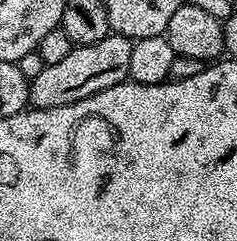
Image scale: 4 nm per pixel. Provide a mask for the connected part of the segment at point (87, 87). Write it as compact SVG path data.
M111 32L100 43L79 45L60 63L46 65L40 75L30 78L30 105L35 109L64 107L88 95L96 95L108 87L116 87L129 78L128 63L132 59L134 42L128 37L121 37Z

